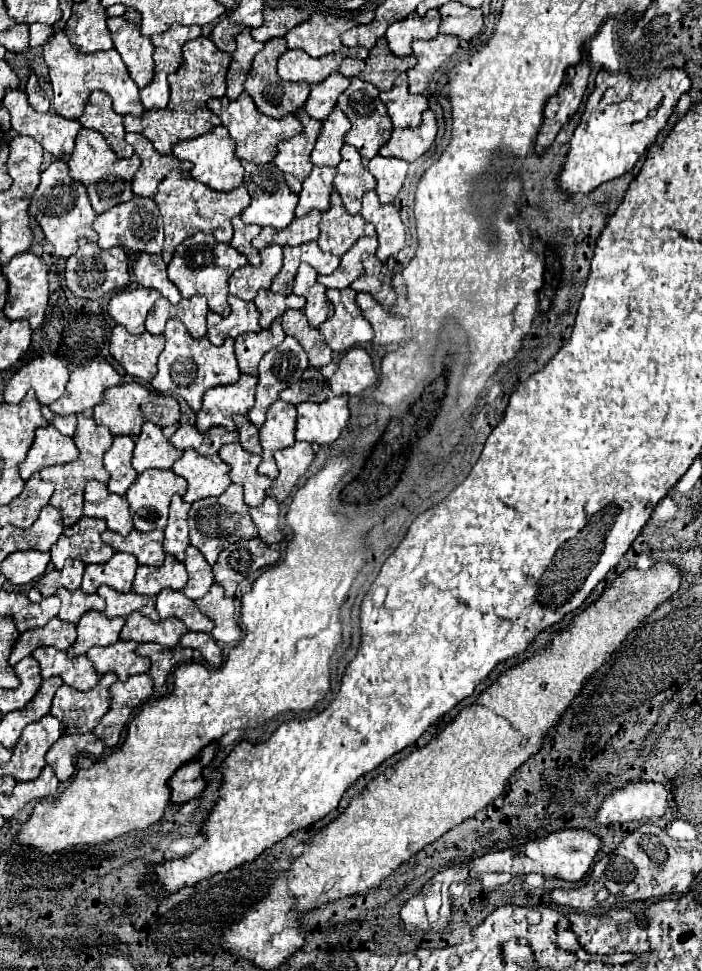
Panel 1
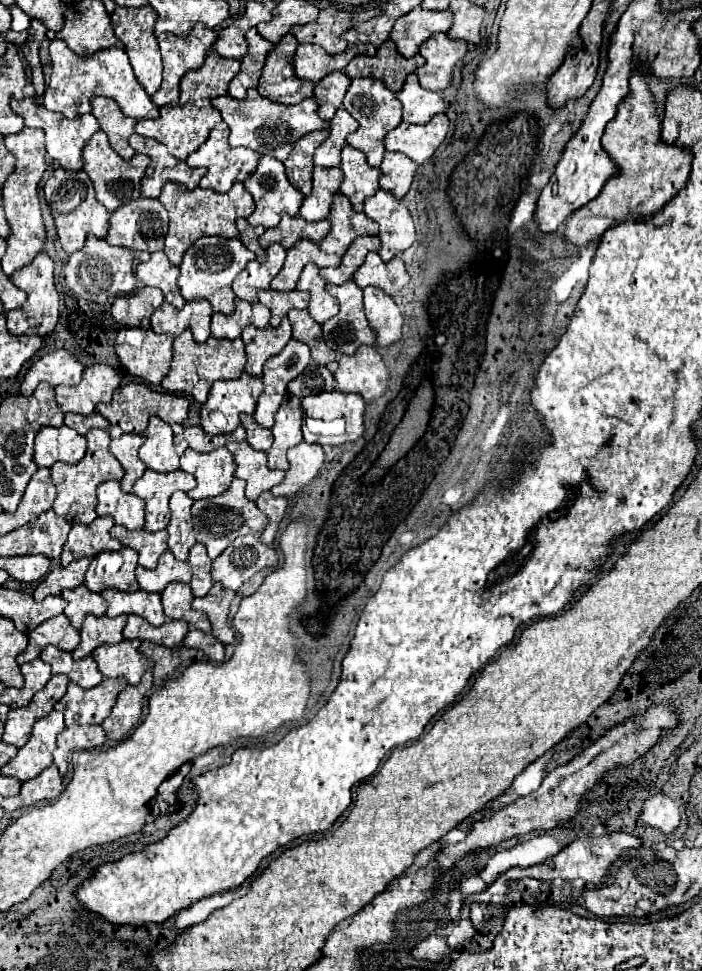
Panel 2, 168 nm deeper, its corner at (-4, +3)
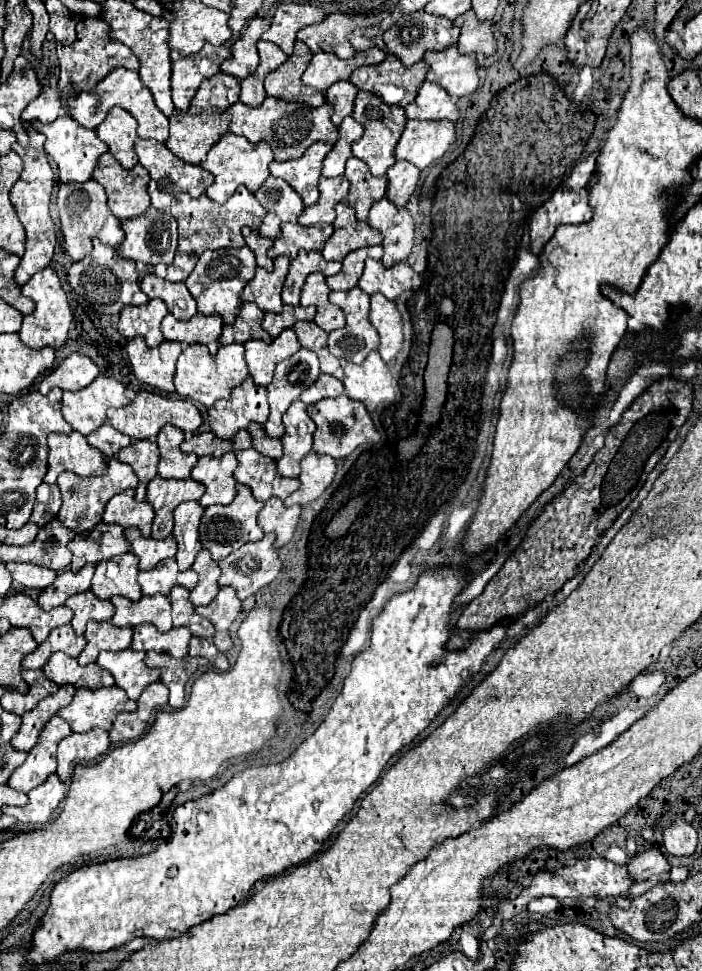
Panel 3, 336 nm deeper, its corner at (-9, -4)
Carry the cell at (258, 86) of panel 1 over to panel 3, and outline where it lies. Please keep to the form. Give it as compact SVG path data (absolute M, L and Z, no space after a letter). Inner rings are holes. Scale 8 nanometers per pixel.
M297 41L293 55L275 71L271 71L265 79L265 91L269 97L307 103L311 107L319 107L325 103L325 95L313 87L303 85L301 75L307 69L313 51L307 49L305 43Z

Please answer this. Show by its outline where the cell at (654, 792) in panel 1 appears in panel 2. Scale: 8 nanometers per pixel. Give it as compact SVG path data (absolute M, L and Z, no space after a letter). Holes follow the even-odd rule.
M658 792L648 798L642 806L642 822L660 828L662 832L672 832L680 824L680 810L672 798Z

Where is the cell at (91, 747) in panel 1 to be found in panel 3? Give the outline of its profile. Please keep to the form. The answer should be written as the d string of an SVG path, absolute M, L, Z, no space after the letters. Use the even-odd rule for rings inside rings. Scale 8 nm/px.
M93 729L89 733L71 733L59 743L57 751L57 775L61 781L65 781L67 773L73 771L79 763L93 763L97 757L101 757L111 747L109 733L103 729Z

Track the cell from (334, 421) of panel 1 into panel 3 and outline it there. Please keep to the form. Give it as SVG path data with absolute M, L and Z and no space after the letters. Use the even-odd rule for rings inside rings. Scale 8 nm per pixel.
M339 395L335 399L321 399L315 407L317 407L317 413L313 409L309 409L309 415L317 425L313 451L341 459L341 457L349 457L363 443L377 443L379 441L379 433L371 421L369 411L363 407L363 403L353 401L347 395Z

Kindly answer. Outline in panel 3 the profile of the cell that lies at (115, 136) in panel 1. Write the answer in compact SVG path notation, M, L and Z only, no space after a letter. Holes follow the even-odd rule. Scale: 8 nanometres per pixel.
M113 107L105 121L97 127L97 135L107 143L109 151L121 163L121 167L131 169L137 165L137 155L133 149L137 139L137 123L131 113L123 111L121 107Z

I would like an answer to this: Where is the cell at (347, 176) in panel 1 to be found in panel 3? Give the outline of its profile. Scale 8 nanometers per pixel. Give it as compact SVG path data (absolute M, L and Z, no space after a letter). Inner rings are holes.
M349 157L347 161L347 169L345 169L345 177L349 179L351 187L349 187L349 195L347 195L347 203L355 209L355 215L365 221L369 215L369 209L375 201L379 201L381 197L385 197L387 191L387 177L373 177L369 173L369 167L357 159L357 157Z

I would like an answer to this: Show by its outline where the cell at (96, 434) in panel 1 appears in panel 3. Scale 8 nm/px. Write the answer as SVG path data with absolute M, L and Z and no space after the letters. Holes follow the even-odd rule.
M115 457L107 459L107 463L109 463L107 475L101 475L101 477L79 477L66 471L57 478L56 483L61 489L61 499L63 499L63 505L57 513L57 519L63 521L75 533L83 533L83 531L93 529L101 521L103 507L107 505L107 501L117 493L123 493L127 489L135 489L139 483L135 471L131 467L127 467L125 463L119 463Z

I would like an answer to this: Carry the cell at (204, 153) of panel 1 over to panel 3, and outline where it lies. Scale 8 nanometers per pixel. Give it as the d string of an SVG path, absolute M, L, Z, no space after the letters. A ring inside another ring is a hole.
M225 133L215 147L207 153L205 161L201 163L203 169L215 175L215 183L207 189L207 197L211 197L215 203L225 203L239 185L245 185L251 193L255 193L263 181L271 175L269 163L273 161L273 151L267 147L267 143L251 143L249 139L243 139L233 133Z

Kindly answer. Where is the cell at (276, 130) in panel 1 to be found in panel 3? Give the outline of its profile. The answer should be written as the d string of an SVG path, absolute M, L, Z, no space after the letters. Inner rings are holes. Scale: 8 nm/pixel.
M267 97L263 105L259 107L249 107L241 101L229 107L229 117L231 117L231 133L243 135L251 139L251 143L259 143L261 139L267 141L275 153L277 161L289 161L297 159L305 153L307 147L311 147L315 141L325 141L329 145L335 145L337 141L337 127L331 123L331 105L325 103L321 107L307 107L305 103L285 103L283 99Z

